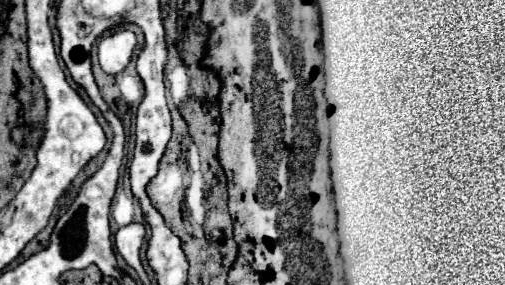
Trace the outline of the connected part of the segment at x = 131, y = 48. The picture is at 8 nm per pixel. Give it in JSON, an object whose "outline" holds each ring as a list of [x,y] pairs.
{"outline":[[[119,30],[99,42],[99,64],[107,74],[119,74],[127,68],[137,48],[137,36],[131,30]]]}

